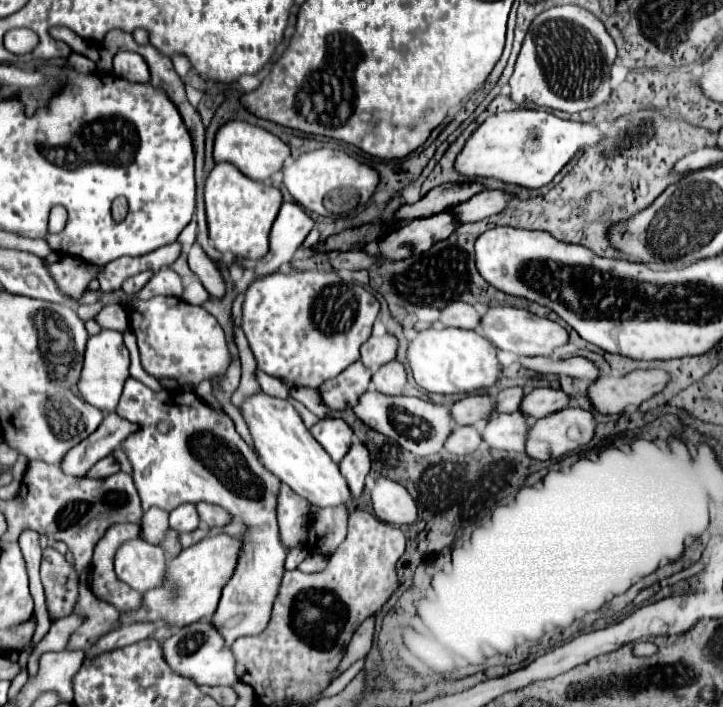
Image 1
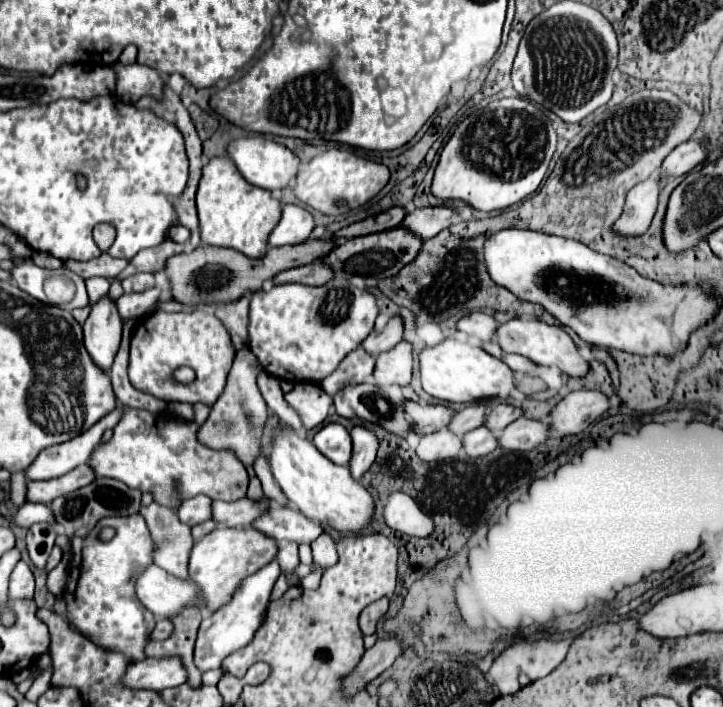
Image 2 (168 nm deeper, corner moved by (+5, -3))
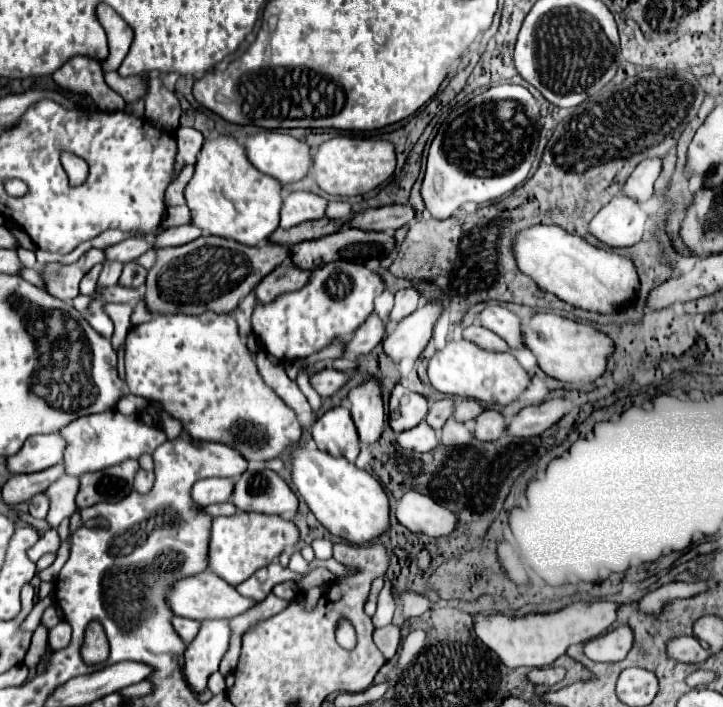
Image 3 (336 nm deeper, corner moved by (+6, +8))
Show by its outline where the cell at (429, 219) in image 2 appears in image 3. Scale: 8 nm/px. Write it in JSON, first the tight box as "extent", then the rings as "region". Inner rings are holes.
{"extent":[349,204,415,232],"region":[[[391,204],[381,208],[371,208],[365,212],[359,212],[351,218],[349,226],[361,228],[361,230],[377,230],[377,232],[397,232],[399,228],[407,226],[411,220],[415,220],[415,208],[403,206],[403,204]]]}

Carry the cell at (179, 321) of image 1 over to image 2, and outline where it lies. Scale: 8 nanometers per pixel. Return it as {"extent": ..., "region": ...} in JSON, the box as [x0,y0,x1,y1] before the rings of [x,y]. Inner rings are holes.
{"extent":[128,309,236,405],"region":[[[196,309],[192,313],[164,313],[156,311],[138,321],[138,333],[132,335],[128,377],[134,389],[154,395],[162,401],[178,403],[204,403],[214,405],[222,387],[226,385],[226,375],[232,367],[236,349],[222,321],[208,311]],[[178,367],[192,367],[196,379],[190,383],[178,383],[174,371]]]}

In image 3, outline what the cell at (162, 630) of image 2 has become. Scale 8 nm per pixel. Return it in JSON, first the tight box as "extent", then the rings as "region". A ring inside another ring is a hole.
{"extent":[173,616,199,644],"region":[[[173,616],[173,628],[175,628],[175,632],[181,636],[181,640],[185,640],[185,644],[189,644],[191,640],[193,640],[193,636],[197,634],[197,630],[199,630],[199,622],[195,622],[195,620],[189,620],[189,618],[177,618],[177,616]]]}

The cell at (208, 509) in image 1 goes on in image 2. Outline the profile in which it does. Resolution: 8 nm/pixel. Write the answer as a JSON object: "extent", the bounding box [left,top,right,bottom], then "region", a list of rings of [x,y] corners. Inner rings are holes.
{"extent":[212,497,270,527],"region":[[[242,497],[238,501],[214,501],[212,505],[212,519],[222,527],[250,527],[264,511],[270,507],[270,499],[262,497],[254,501],[250,497]]]}

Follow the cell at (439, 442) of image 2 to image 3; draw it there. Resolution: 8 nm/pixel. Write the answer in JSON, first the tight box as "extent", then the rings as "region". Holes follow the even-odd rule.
{"extent":[397,422,441,452],"region":[[[421,422],[417,428],[401,432],[397,436],[397,442],[407,450],[431,452],[433,448],[437,448],[441,444],[441,432],[435,428],[429,428],[429,424]]]}

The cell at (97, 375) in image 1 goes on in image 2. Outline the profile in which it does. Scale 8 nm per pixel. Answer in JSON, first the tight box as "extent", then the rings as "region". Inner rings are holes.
{"extent":[84,295,122,371],"region":[[[110,295],[100,297],[84,321],[84,345],[98,367],[110,371],[114,355],[120,347],[122,319],[116,309],[116,301]]]}

